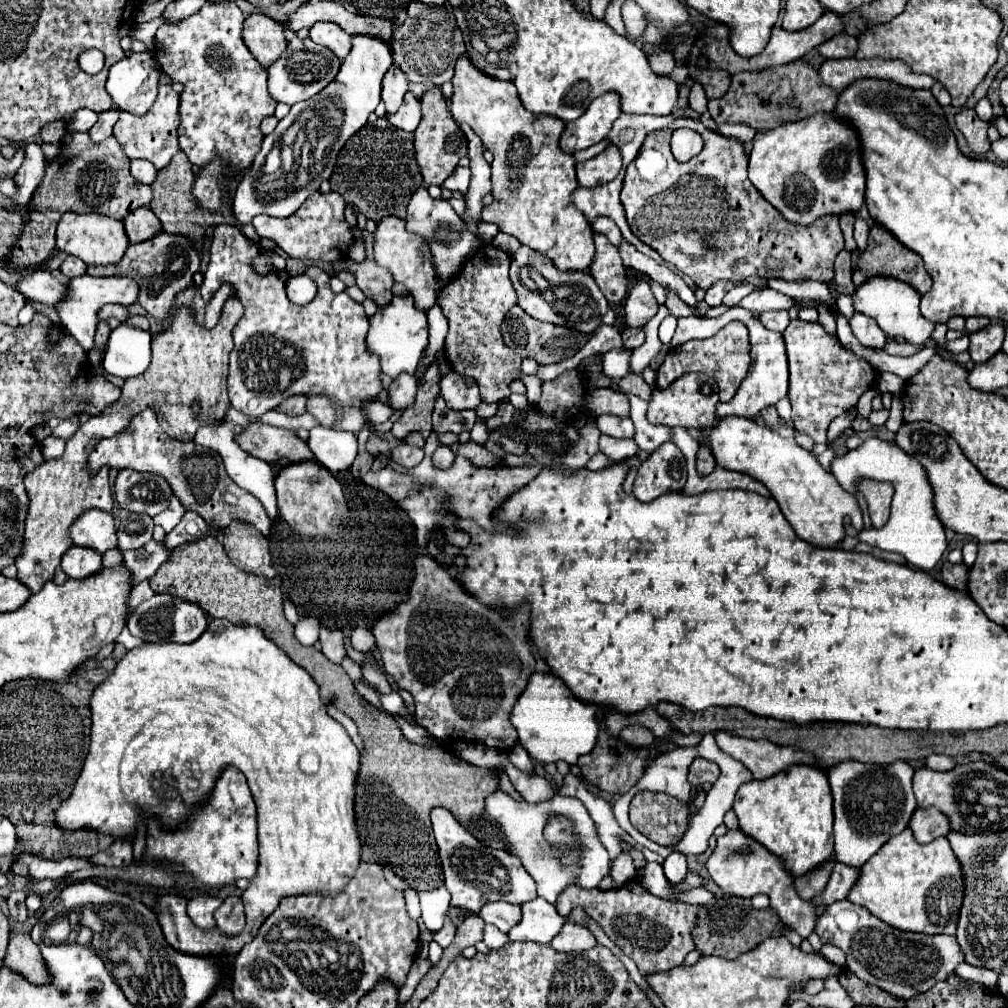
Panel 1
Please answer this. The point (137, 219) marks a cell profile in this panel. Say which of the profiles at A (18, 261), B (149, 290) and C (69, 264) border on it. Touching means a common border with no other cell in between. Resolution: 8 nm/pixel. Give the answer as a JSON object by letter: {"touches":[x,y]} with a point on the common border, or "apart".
{"A":{"touches":[134,209]},"B":{"touches":[146,240]},"C":"apart"}

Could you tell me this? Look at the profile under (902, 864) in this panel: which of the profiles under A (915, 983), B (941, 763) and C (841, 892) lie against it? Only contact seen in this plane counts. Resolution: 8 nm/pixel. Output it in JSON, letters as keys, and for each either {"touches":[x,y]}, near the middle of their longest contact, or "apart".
{"A":{"touches":[893,926]},"B":"apart","C":{"touches":[853,884]}}

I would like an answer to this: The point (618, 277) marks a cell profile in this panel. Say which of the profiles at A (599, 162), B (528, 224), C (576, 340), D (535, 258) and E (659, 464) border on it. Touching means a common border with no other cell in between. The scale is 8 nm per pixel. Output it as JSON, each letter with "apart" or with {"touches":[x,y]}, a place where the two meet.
{"A":"apart","B":{"touches":[594,253]},"C":"apart","D":{"touches":[600,289]},"E":"apart"}

